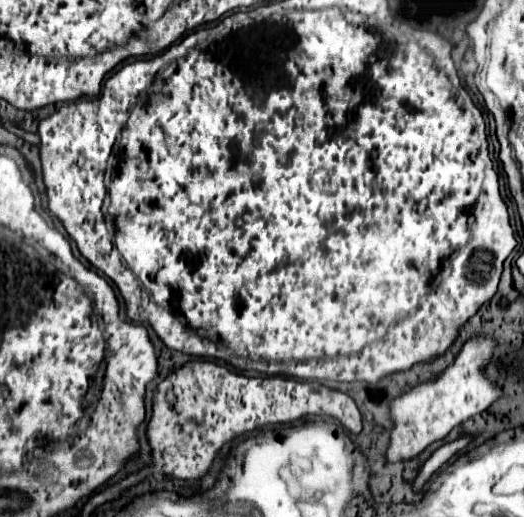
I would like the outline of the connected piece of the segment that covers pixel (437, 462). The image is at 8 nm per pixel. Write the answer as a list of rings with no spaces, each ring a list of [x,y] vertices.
[[[461,437],[461,439],[457,439],[457,441],[451,441],[451,443],[441,445],[441,447],[439,447],[439,449],[425,461],[421,473],[417,475],[417,479],[415,479],[415,483],[413,483],[413,489],[419,491],[419,489],[423,487],[423,483],[433,475],[433,471],[437,471],[441,465],[445,465],[457,451],[461,451],[461,449],[467,447],[469,443],[471,443],[469,437]]]

